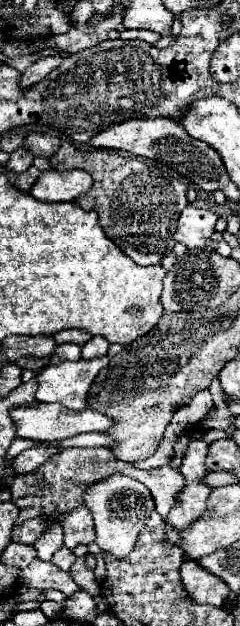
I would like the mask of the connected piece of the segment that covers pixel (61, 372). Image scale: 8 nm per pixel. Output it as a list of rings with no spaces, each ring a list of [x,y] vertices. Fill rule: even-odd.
[[[108,357],[48,365],[38,373],[40,387],[36,391],[36,399],[42,403],[60,403],[68,409],[84,411],[88,409],[88,389],[104,365],[108,365]]]

